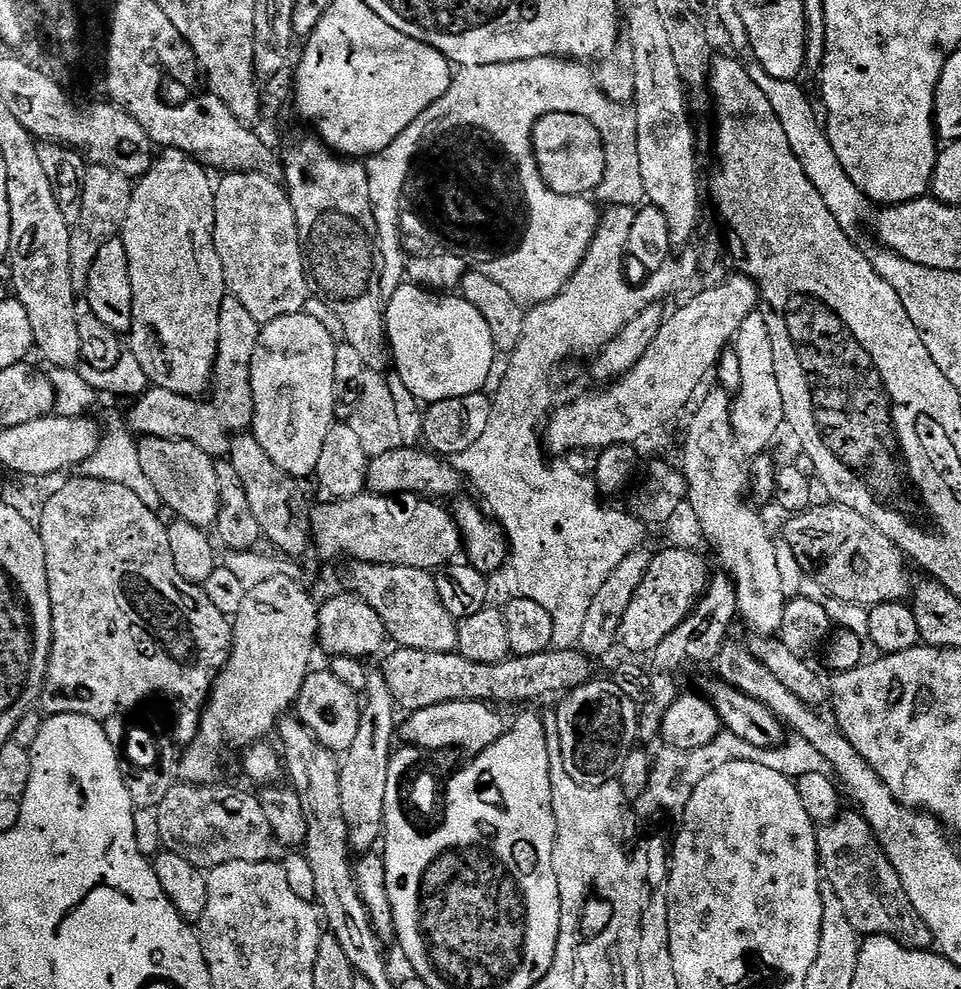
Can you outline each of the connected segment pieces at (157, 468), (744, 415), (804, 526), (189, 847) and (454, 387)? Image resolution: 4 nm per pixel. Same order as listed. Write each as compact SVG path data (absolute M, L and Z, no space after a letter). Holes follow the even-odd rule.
M146 436L139 441L142 470L154 482L158 494L162 494L164 507L179 519L208 530L220 519L220 487L216 473L217 461L207 456L189 440L163 440Z
M763 311L752 312L746 318L746 322L742 322L740 333L734 341L734 351L742 362L744 383L740 385L738 399L734 404L732 423L736 425L736 435L740 437L740 446L745 453L763 453L768 448L767 444L775 438L780 424L782 428L780 395L774 374L772 336L768 332L768 316ZM743 420L748 421L742 424Z
M835 502L828 504L817 503L809 506L803 512L797 512L791 517L788 529L782 534L794 550L794 556L804 568L809 577L814 578L828 591L834 598L841 599L842 602L863 605L870 610L875 604L895 604L904 602L911 597L914 591L914 579L908 573L910 569L909 561L898 546L870 518L862 518L858 510L850 510L850 506L842 506Z
M177 782L173 786L156 812L163 851L178 854L186 858L186 862L205 870L230 862L272 860L274 837L259 795L236 796L234 789L220 787L187 782Z
M404 282L399 288L395 288L387 297L386 307L384 309L384 325L388 331L388 347L390 349L390 360L396 364L395 375L402 382L406 382L406 387L410 390L410 394L414 394L414 398L423 402L425 405L437 404L443 400L450 398L462 398L466 394L474 394L475 392L484 392L487 389L488 379L492 376L492 367L496 364L498 353L494 346L494 338L490 334L490 326L486 326L486 318L482 318L482 314L478 314L478 310L474 310L474 306L470 306L470 302L466 302L463 296L459 294L437 294L435 291L419 284Z

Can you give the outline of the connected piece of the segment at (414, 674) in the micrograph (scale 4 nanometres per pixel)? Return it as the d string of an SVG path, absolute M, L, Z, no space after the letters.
M397 647L396 652L389 651L383 657L382 671L396 699L397 709L411 714L418 710L426 710L426 706L438 706L438 702L458 702L459 700L483 700L493 706L500 704L524 704L527 700L540 700L543 696L552 696L555 692L567 694L575 688L581 688L594 679L592 672L593 657L575 648L552 648L547 652L517 656L502 662L487 664L486 662L470 662L470 658L455 652L431 652L430 650L414 650Z

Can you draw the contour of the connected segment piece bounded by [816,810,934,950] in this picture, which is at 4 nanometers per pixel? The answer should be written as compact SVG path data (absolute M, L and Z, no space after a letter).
M841 811L840 817L816 830L816 849L820 855L820 867L826 883L842 901L850 925L865 937L890 936L907 948L928 950L934 941L930 926L922 922L918 910L906 898L906 890L898 878L898 870L886 858L882 846L876 841L870 822L859 811Z

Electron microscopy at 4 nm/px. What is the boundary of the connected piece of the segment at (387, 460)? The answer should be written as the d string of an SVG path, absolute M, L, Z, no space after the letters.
M420 446L390 450L390 454L378 454L368 462L367 491L374 496L423 498L444 502L447 501L447 496L457 495L455 492L459 490L460 482L461 472L452 464L451 459Z

